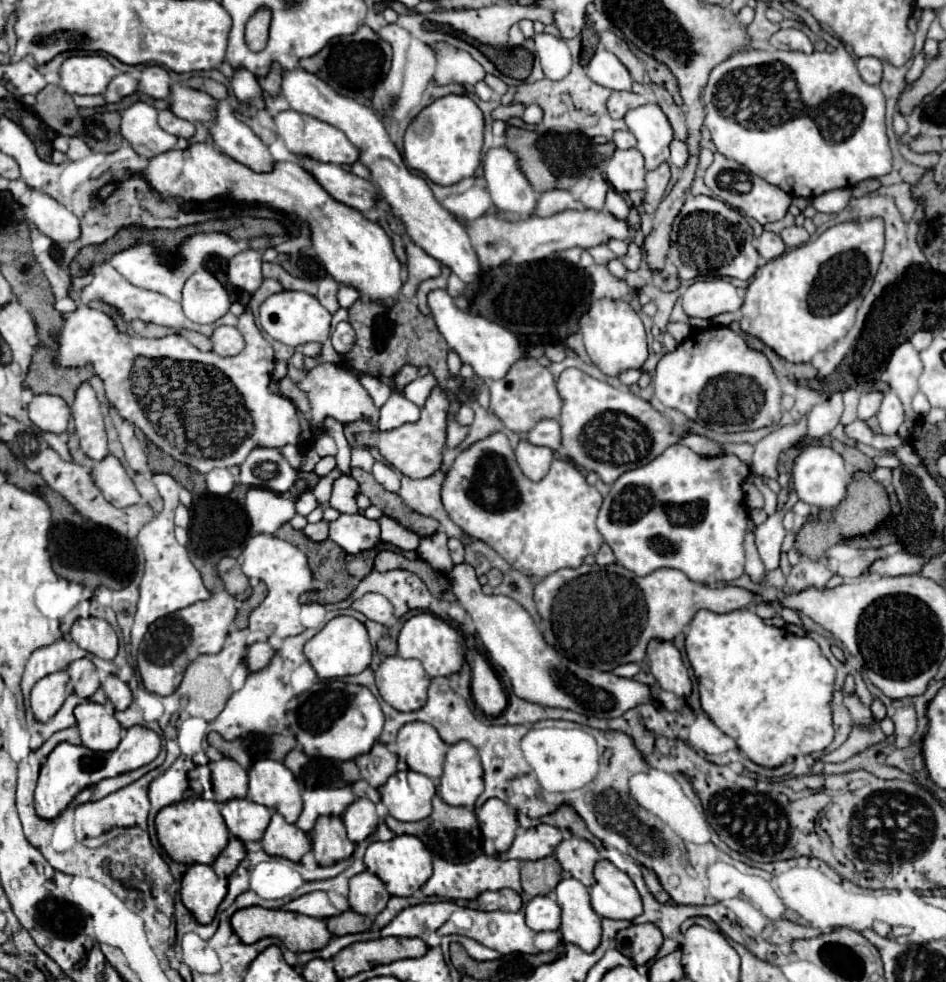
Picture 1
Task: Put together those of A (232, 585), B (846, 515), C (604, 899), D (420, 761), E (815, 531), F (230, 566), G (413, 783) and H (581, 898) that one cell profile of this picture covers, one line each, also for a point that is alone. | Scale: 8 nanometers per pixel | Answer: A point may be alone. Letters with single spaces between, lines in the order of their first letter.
A F
B E
C
D
G
H

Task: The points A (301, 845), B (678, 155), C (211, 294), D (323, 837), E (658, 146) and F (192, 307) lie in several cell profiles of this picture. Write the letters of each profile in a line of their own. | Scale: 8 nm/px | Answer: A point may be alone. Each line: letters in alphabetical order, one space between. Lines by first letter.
A
B
C F
D
E

